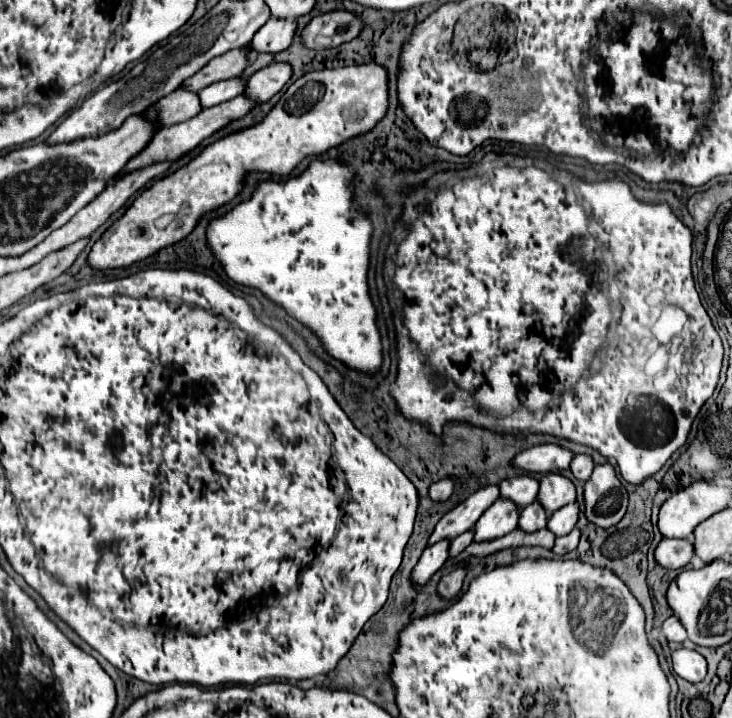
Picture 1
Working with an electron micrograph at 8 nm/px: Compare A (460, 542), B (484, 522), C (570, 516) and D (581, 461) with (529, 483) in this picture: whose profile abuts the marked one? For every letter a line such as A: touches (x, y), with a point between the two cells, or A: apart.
A: apart
B: touches (511, 501)
C: apart
D: apart

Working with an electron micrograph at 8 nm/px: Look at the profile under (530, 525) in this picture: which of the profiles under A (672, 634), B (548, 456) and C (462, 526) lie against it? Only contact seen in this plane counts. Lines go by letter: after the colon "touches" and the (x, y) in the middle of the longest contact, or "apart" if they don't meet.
A: apart
B: apart
C: apart

